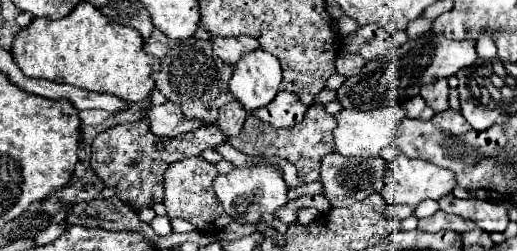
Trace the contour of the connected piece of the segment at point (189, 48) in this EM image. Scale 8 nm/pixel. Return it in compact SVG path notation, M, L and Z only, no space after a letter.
M154 29L152 37L144 41L144 51L160 59L160 71L152 75L156 89L160 89L168 101L182 105L184 117L194 117L204 125L214 125L218 109L234 99L228 89L232 67L214 57L210 39L204 41L190 37L186 41L170 41L170 37L166 37L160 29Z

